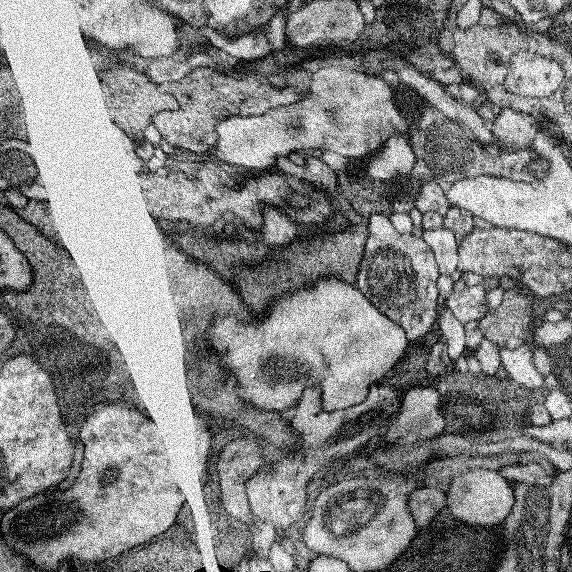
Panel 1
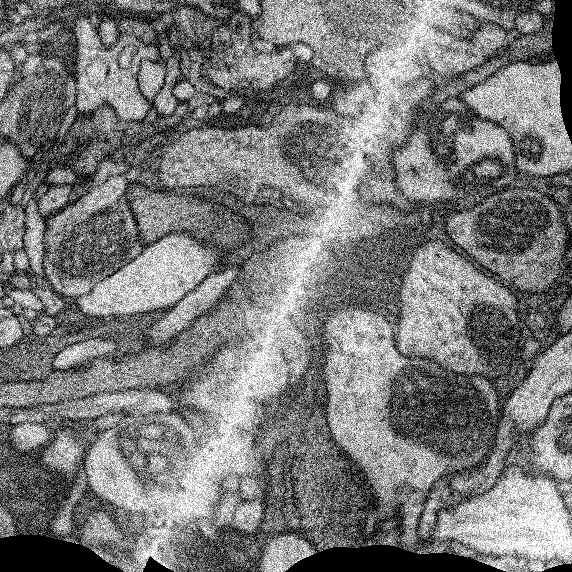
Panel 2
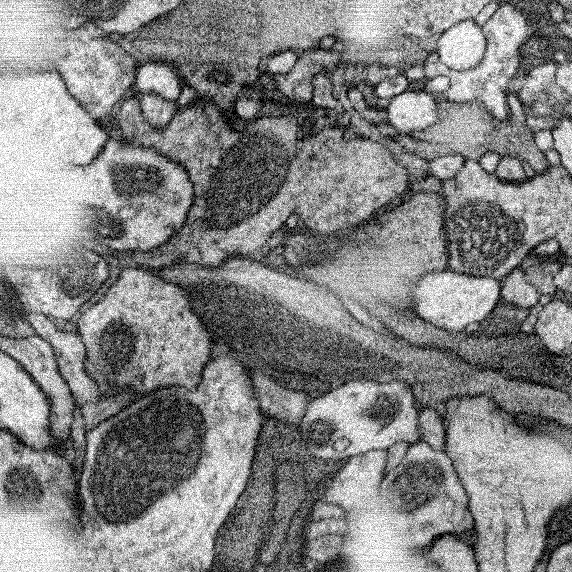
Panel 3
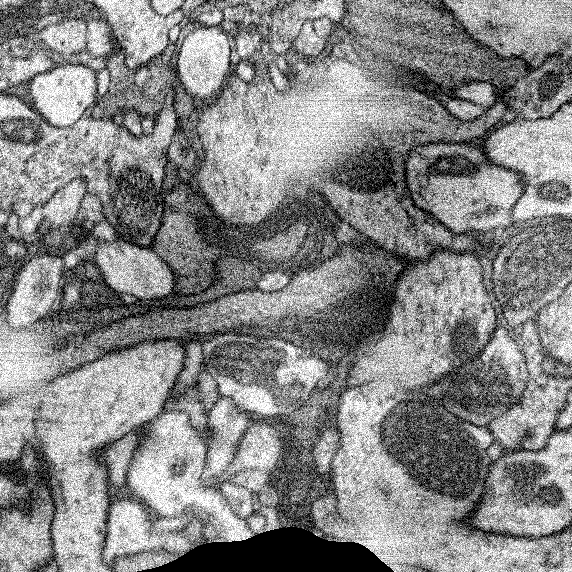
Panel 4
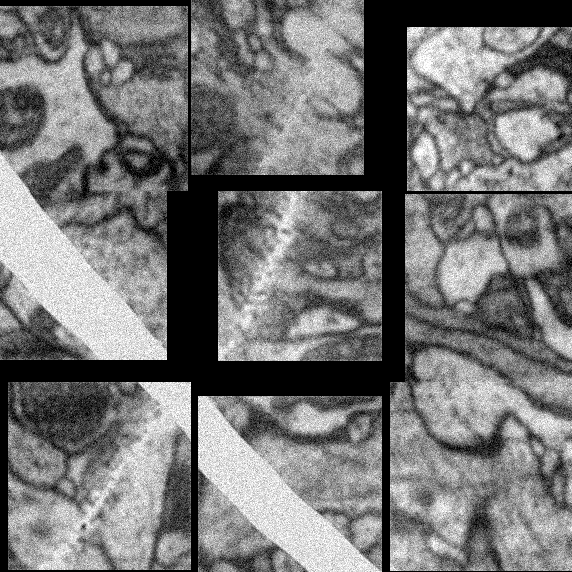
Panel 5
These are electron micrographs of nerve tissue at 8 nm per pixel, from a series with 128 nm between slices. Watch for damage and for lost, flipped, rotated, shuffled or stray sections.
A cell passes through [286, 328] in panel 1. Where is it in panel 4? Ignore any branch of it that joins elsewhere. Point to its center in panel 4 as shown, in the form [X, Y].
[135, 270]

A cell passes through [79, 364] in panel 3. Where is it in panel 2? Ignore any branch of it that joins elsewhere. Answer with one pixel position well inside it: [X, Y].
[536, 321]

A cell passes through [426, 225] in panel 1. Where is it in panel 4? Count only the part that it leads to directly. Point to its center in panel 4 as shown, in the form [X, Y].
[134, 124]

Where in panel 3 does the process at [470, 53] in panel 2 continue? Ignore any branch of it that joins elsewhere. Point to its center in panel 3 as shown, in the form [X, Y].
[93, 68]

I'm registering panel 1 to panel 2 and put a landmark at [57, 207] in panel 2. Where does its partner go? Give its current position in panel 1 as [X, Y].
[425, 222]

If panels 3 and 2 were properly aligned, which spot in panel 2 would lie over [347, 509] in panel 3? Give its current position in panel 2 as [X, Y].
[227, 473]

